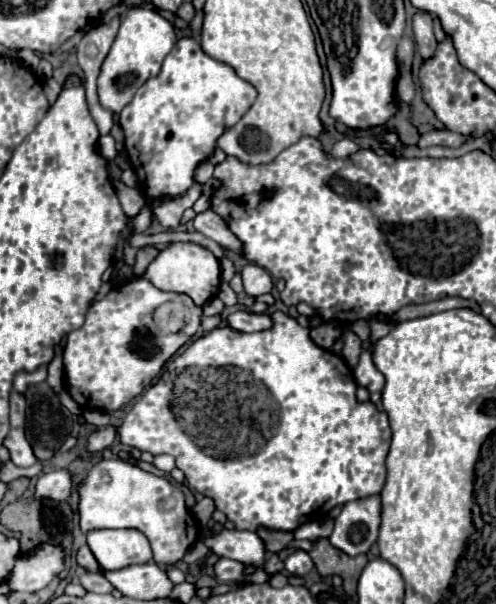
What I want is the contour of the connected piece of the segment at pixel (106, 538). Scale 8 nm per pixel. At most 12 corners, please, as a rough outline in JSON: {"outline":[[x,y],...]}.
{"outline":[[134,528],[92,530],[88,546],[104,570],[152,560]]}

